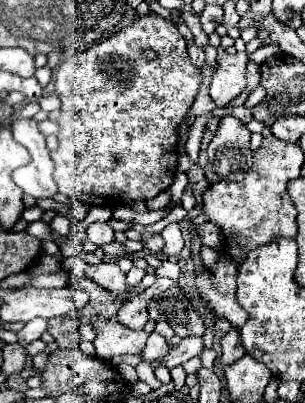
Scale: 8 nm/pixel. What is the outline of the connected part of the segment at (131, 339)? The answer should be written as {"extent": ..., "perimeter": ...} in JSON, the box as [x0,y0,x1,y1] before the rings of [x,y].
{"extent":[92,318,148,360],"perimeter":[[[96,318],[92,326],[96,328],[96,334],[98,334],[98,338],[94,340],[96,356],[102,360],[110,360],[118,354],[138,354],[140,356],[148,340],[148,334],[144,330],[140,332],[130,330],[116,320]]]}

